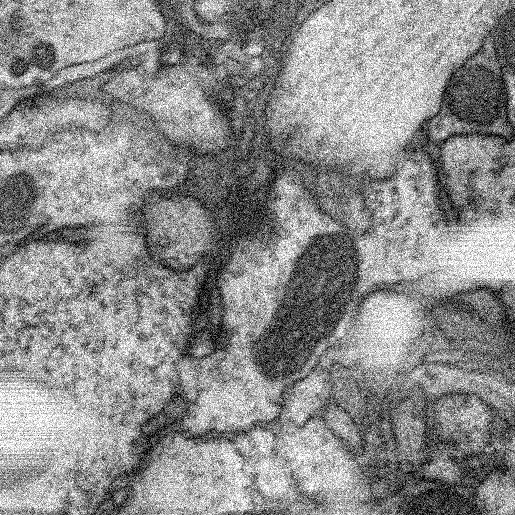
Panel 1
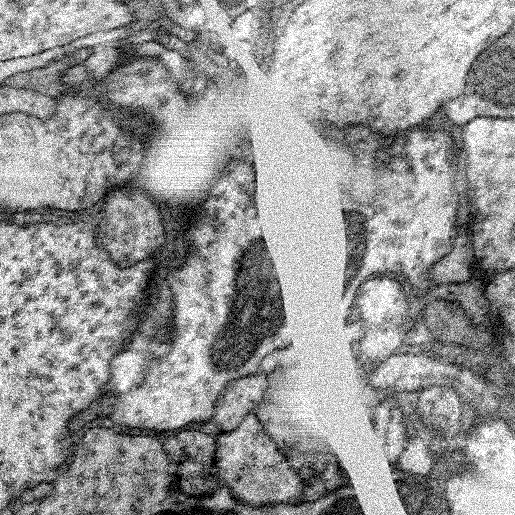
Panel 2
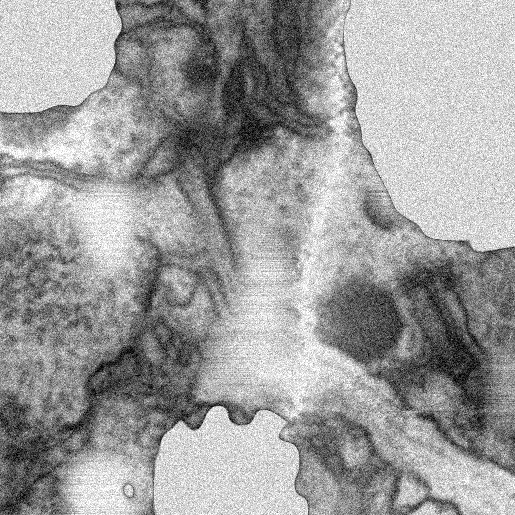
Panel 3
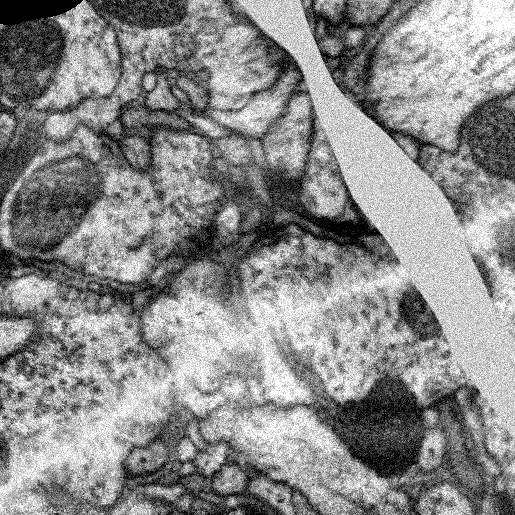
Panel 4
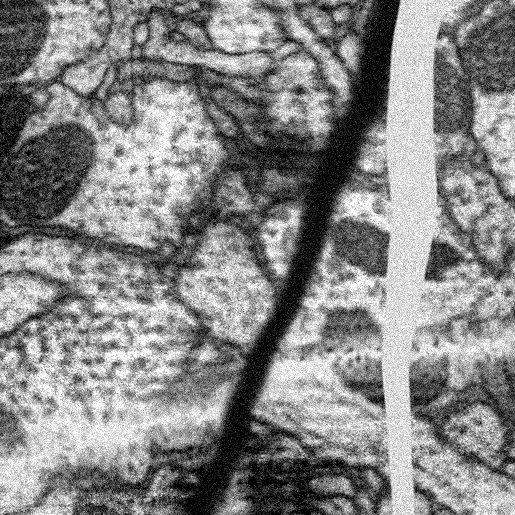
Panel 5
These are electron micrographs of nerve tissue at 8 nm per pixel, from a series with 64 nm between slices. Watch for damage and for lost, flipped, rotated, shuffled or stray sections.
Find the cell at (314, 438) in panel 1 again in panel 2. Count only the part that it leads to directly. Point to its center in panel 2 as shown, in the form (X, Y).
(250, 464)

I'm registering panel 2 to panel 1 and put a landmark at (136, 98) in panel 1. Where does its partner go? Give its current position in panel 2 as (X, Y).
(83, 91)

